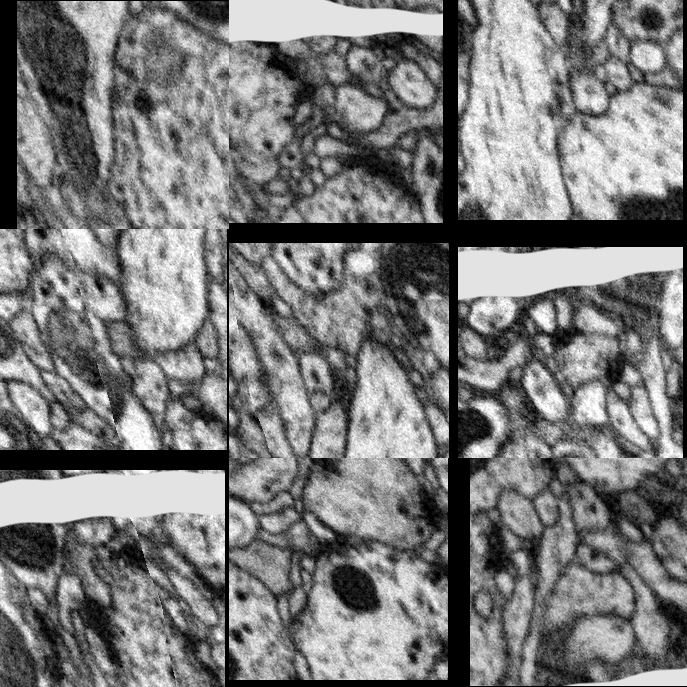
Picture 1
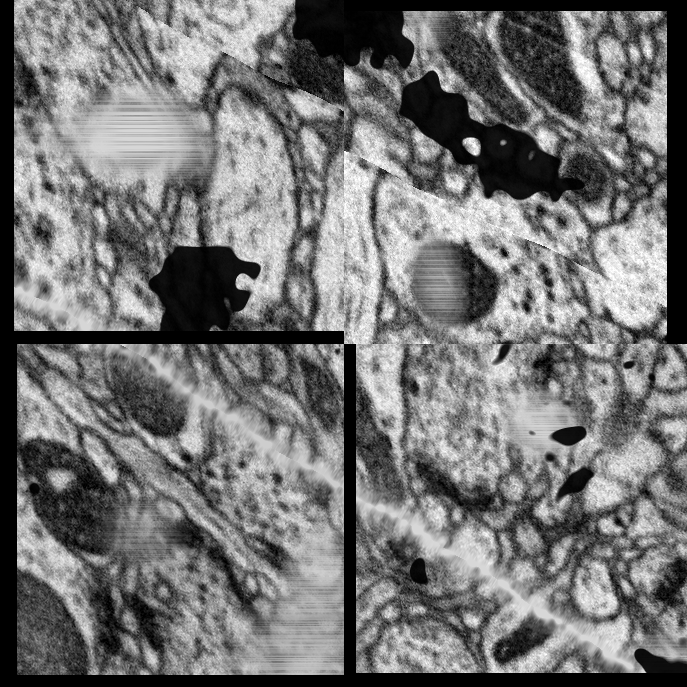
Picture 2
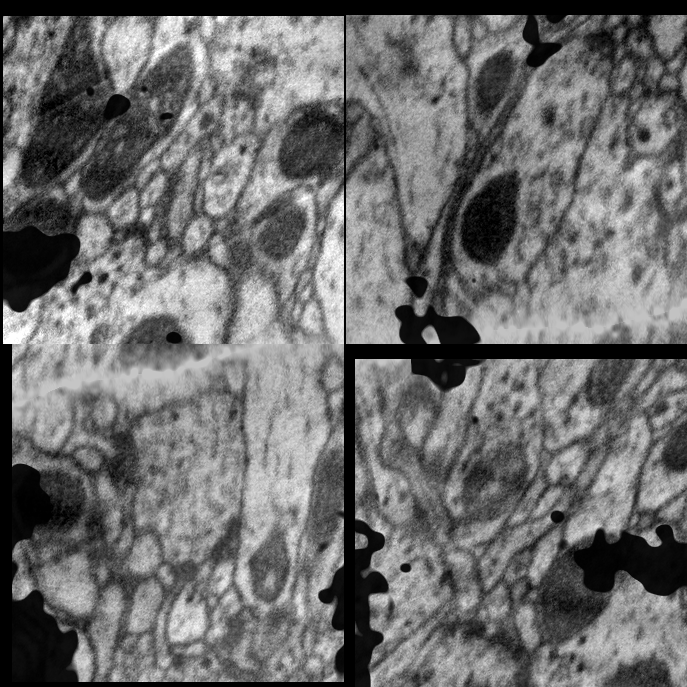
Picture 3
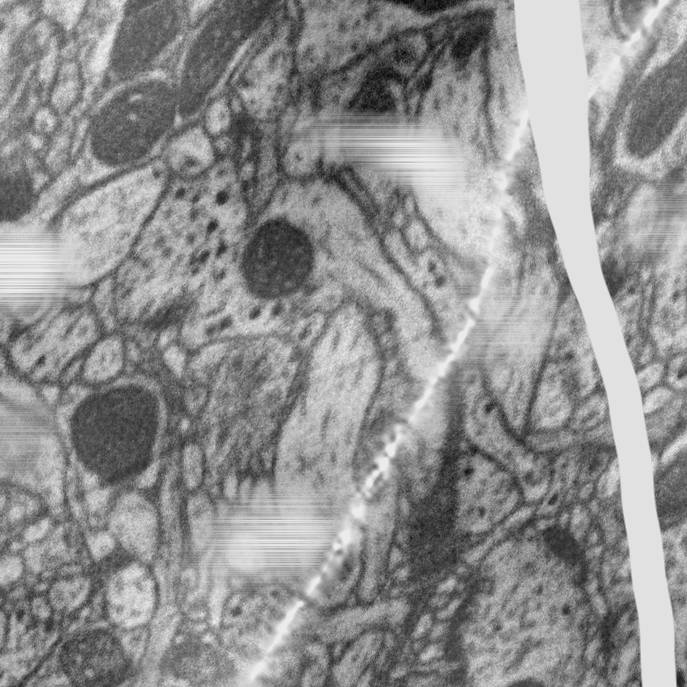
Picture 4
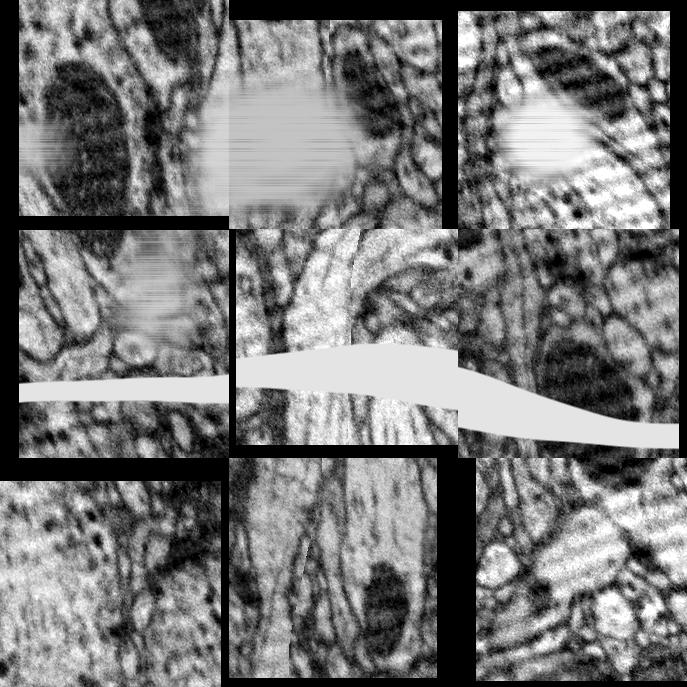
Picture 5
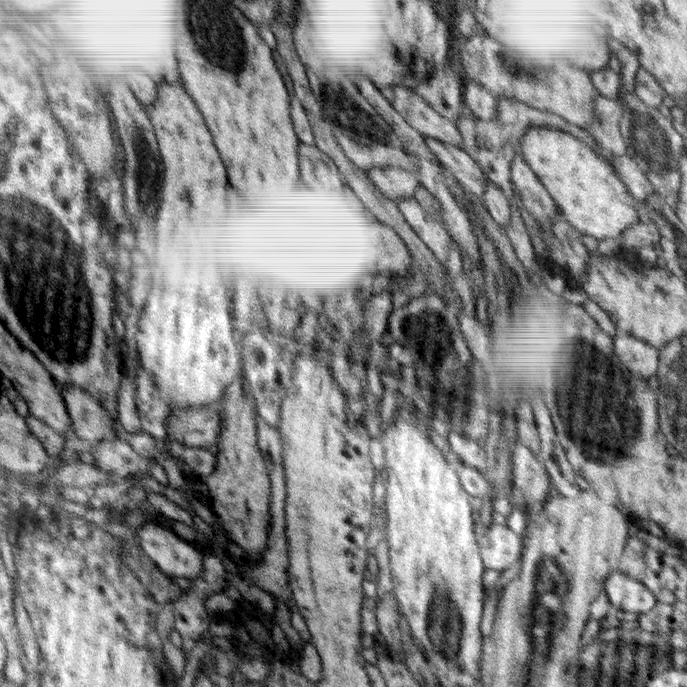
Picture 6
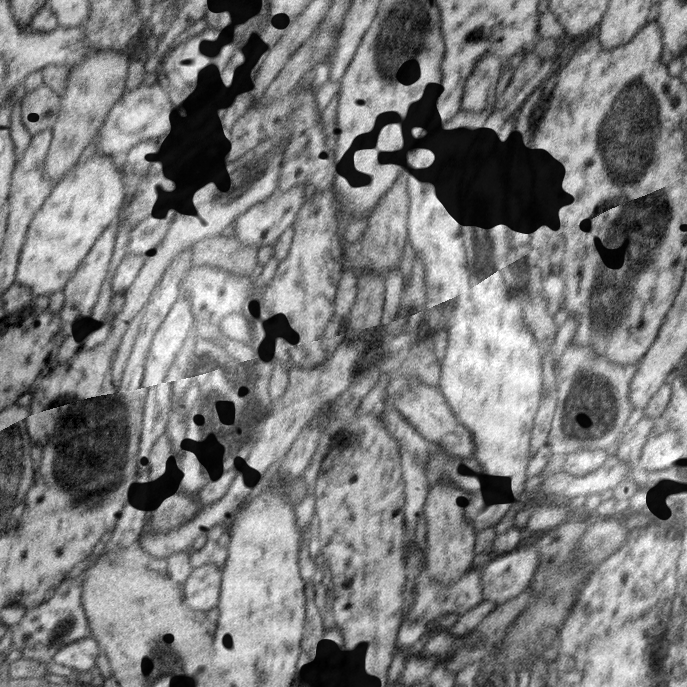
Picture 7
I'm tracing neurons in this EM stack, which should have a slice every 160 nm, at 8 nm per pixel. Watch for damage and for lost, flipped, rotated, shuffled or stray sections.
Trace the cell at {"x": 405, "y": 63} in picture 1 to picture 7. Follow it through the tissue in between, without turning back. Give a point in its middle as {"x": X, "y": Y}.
{"x": 202, "y": 591}

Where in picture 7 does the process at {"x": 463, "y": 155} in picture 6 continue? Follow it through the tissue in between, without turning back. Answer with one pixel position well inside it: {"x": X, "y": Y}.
{"x": 148, "y": 235}

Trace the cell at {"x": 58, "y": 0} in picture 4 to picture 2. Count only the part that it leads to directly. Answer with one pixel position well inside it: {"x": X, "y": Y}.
{"x": 612, "y": 61}

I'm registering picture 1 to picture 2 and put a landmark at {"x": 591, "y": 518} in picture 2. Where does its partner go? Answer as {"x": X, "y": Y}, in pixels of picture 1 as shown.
{"x": 529, "y": 315}

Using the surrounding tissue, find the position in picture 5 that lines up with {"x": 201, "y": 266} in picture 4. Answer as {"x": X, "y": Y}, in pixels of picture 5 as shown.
{"x": 542, "y": 230}

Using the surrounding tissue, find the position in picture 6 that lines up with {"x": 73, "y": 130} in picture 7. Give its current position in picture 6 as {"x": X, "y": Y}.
{"x": 547, "y": 72}

